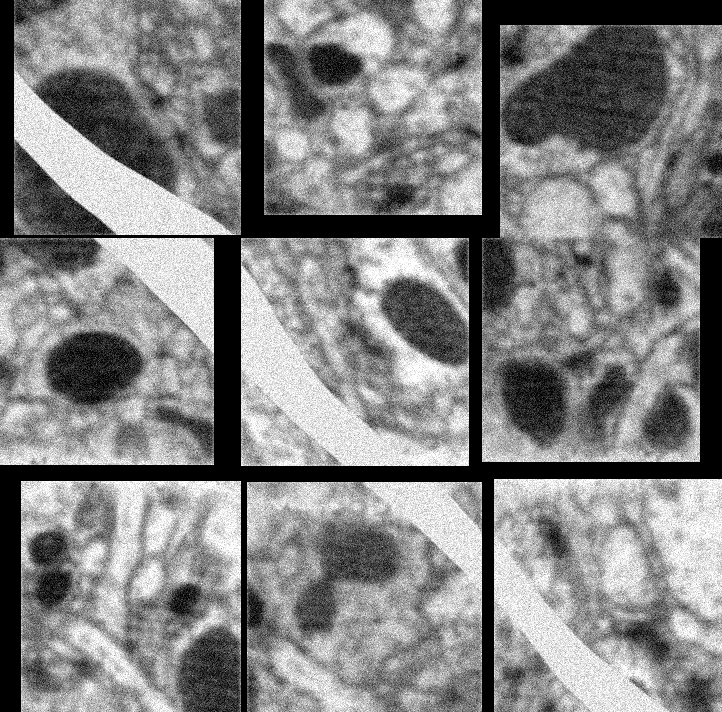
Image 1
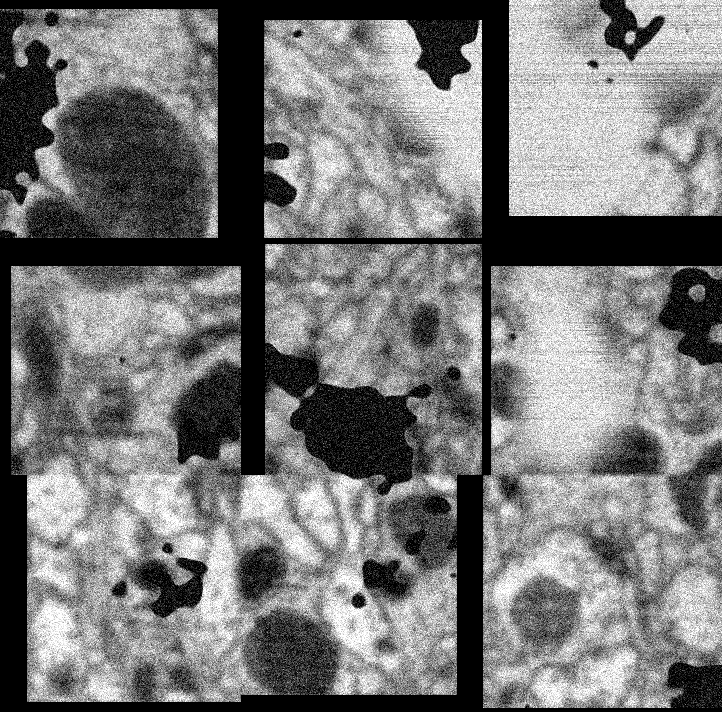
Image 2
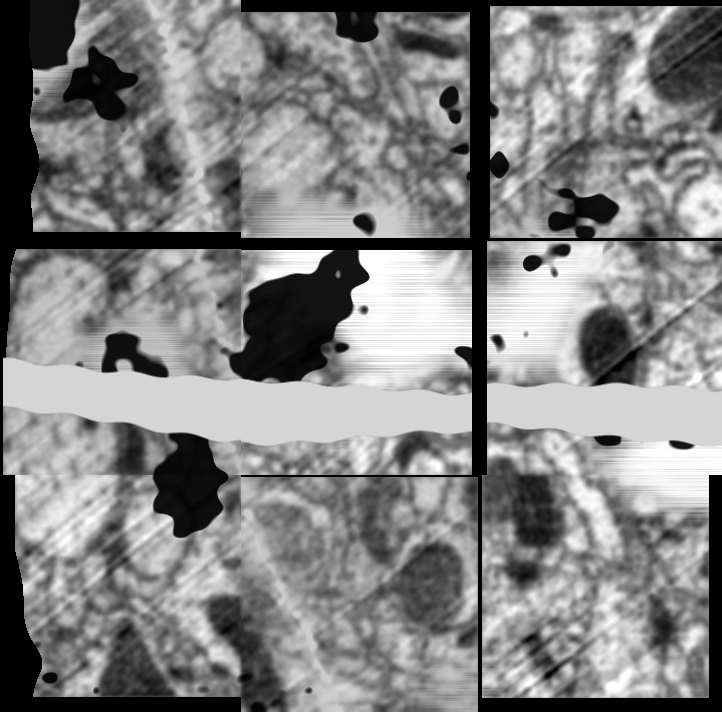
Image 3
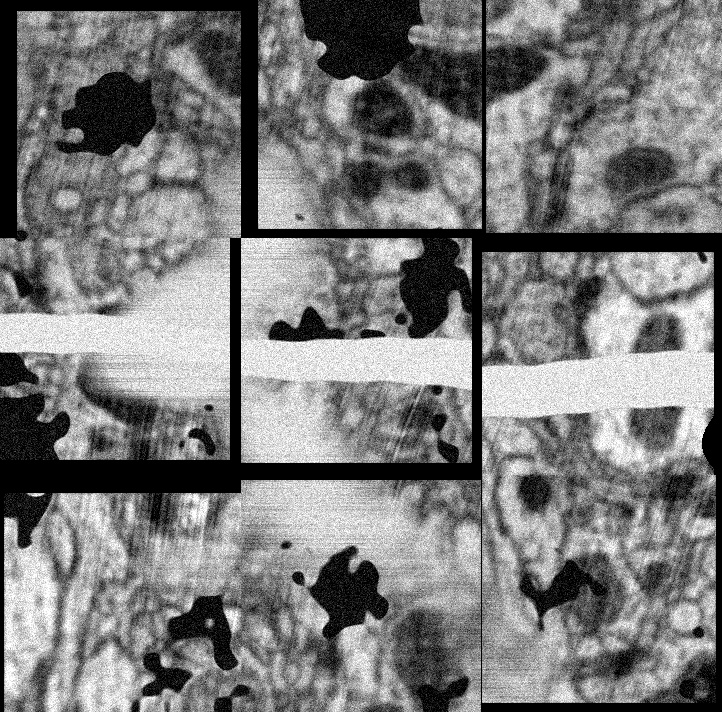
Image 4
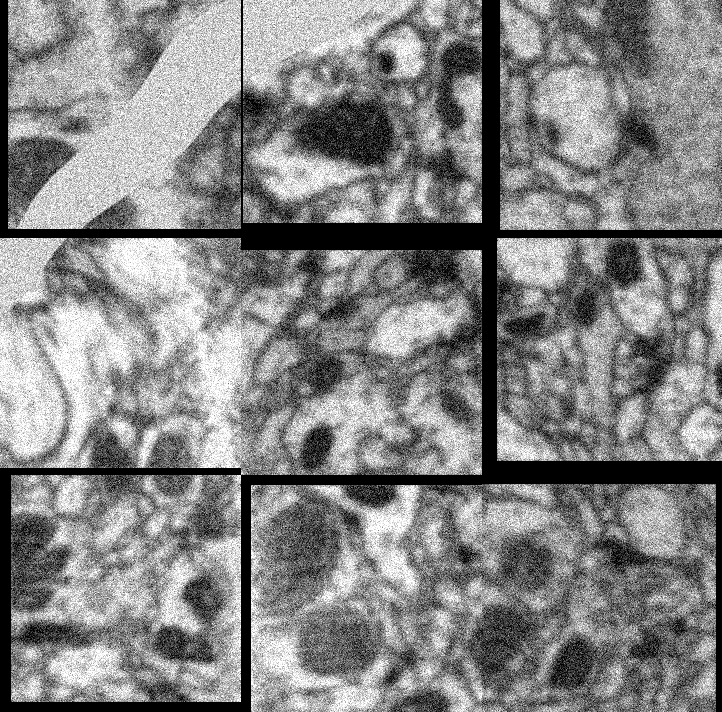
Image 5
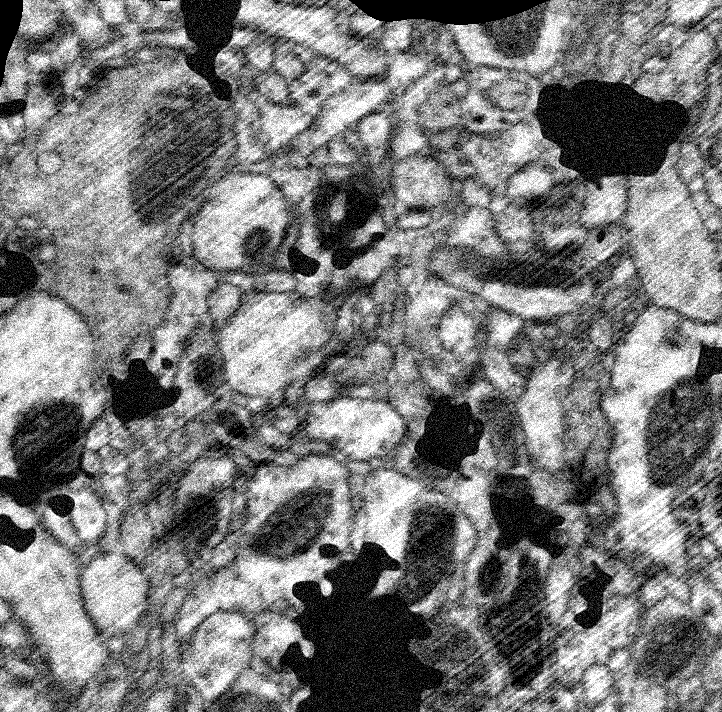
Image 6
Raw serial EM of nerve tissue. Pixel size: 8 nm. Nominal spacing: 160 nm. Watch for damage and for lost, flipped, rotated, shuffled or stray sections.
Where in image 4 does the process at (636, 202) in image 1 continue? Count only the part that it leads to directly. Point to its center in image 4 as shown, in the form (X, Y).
(179, 163)

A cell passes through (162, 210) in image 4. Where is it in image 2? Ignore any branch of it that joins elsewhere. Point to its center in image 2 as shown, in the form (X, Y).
(648, 190)

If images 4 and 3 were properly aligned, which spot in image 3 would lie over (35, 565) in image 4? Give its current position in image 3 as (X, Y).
(86, 425)

